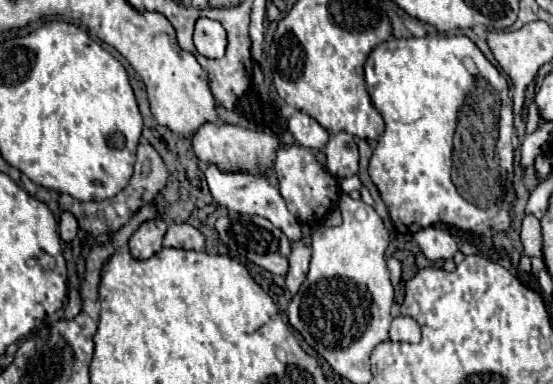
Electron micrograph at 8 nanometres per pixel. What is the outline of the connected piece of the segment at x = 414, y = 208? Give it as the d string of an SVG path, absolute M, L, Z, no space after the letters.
M434 34L434 36L422 36L422 38L414 38L414 36L392 38L378 44L370 52L364 64L364 74L366 74L366 86L370 92L370 98L386 122L386 130L380 136L378 146L370 158L368 172L372 182L380 190L384 204L388 206L396 232L414 234L434 224L450 224L474 234L484 232L488 224L492 230L506 230L510 222L508 204L496 204L496 202L500 200L506 202L510 198L512 180L504 176L512 176L512 170L514 170L512 142L516 142L516 130L513 104L505 76L486 60L480 48L468 36L462 36L462 34L460 36Z

